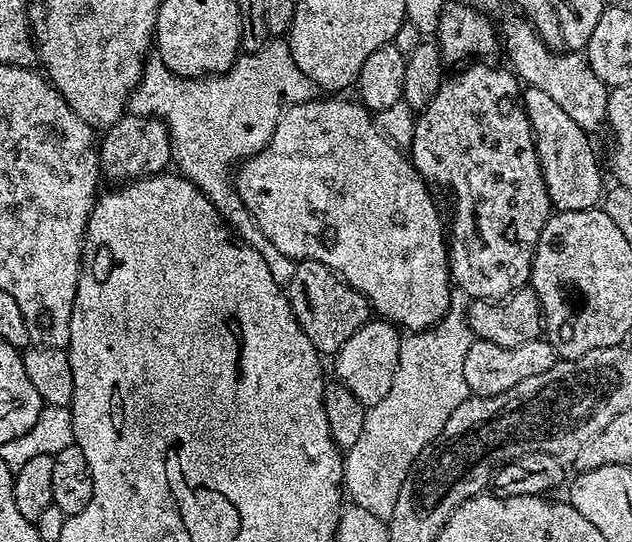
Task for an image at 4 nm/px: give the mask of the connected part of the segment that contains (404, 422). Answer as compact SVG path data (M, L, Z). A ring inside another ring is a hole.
M452 304L446 309L446 315L437 326L407 333L402 338L398 371L396 376L392 376L392 388L388 388L388 396L384 396L380 404L367 409L364 429L360 431L356 444L352 444L352 448L344 454L342 480L345 493L353 505L383 520L390 519L392 508L396 508L396 496L400 496L400 488L412 464L438 441L438 434L444 424L448 424L448 416L460 408L464 399L471 397L468 380L464 380L464 356L468 356L468 348L475 341L466 319L466 306L462 304Z

